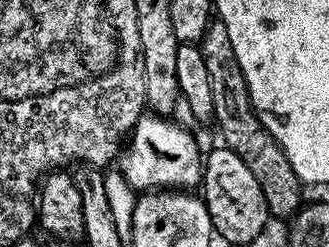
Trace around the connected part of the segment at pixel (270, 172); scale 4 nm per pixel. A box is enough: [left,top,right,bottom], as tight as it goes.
[199,19,303,218]

